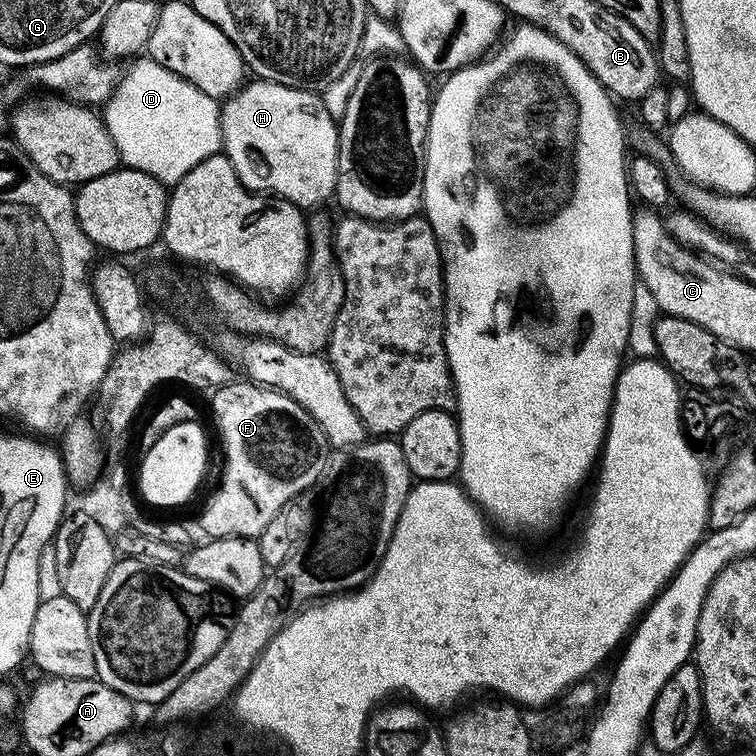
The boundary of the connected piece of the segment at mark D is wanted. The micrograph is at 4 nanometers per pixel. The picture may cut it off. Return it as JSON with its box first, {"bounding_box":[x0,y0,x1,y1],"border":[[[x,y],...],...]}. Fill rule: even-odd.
{"bounding_box":[103,58,221,186],"border":[[[151,58],[140,59],[135,61],[137,64],[129,72],[125,71],[121,75],[112,97],[103,105],[103,122],[109,130],[114,146],[117,147],[121,161],[127,167],[142,170],[161,180],[165,186],[175,186],[188,171],[198,166],[198,162],[221,151],[220,108],[217,101],[202,94],[202,90],[198,90],[178,74],[166,70]]]}

